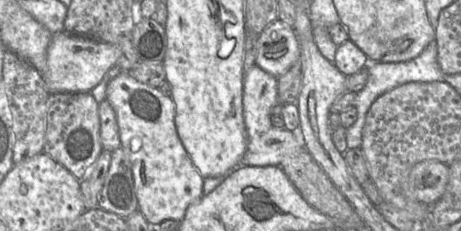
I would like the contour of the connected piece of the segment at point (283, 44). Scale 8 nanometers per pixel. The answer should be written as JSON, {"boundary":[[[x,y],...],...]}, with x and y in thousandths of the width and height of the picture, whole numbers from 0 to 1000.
{"boundary":[[[607,82],[584,104],[562,152],[555,281],[605,338],[651,251],[651,199],[636,117]]]}

